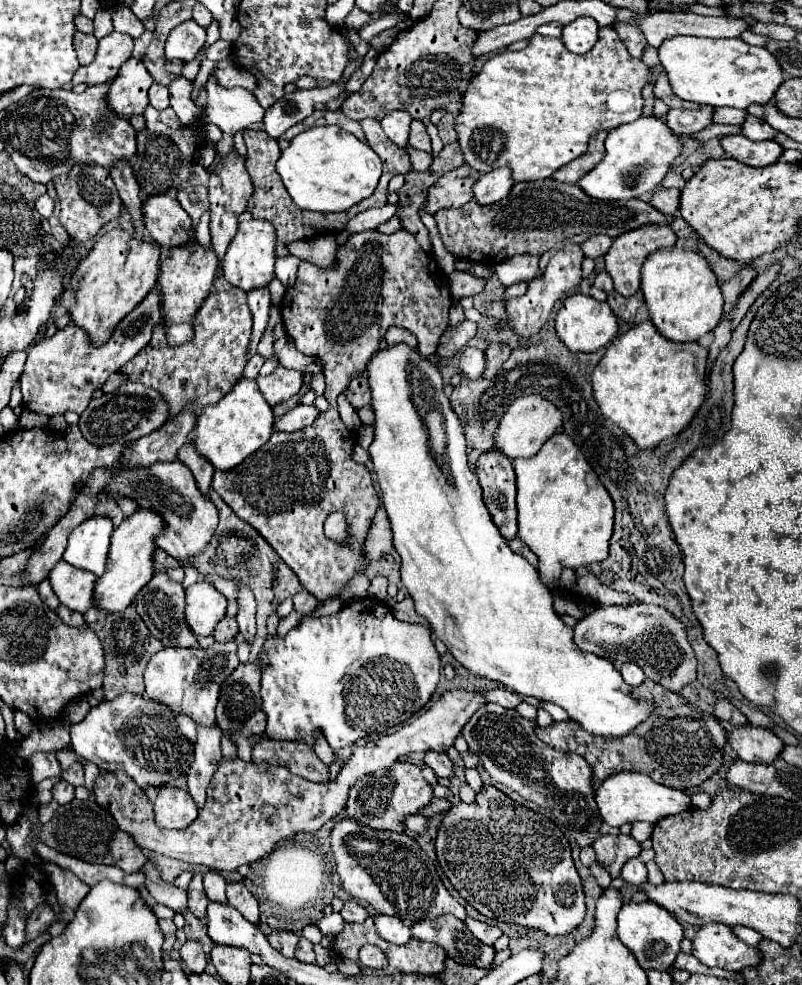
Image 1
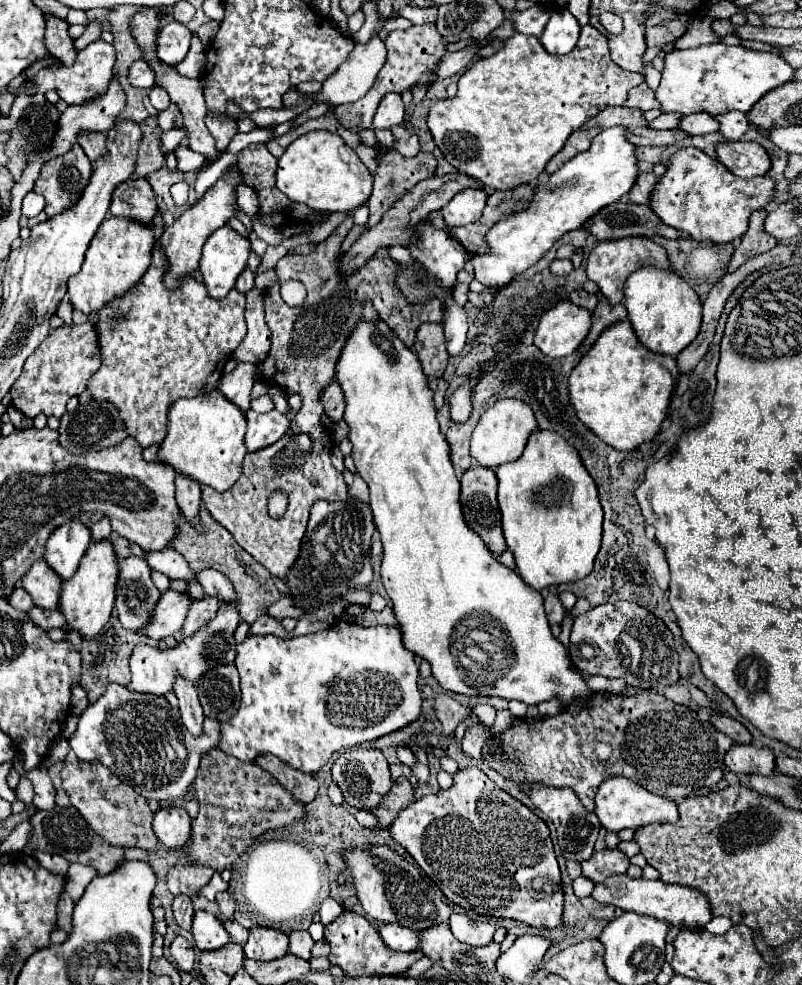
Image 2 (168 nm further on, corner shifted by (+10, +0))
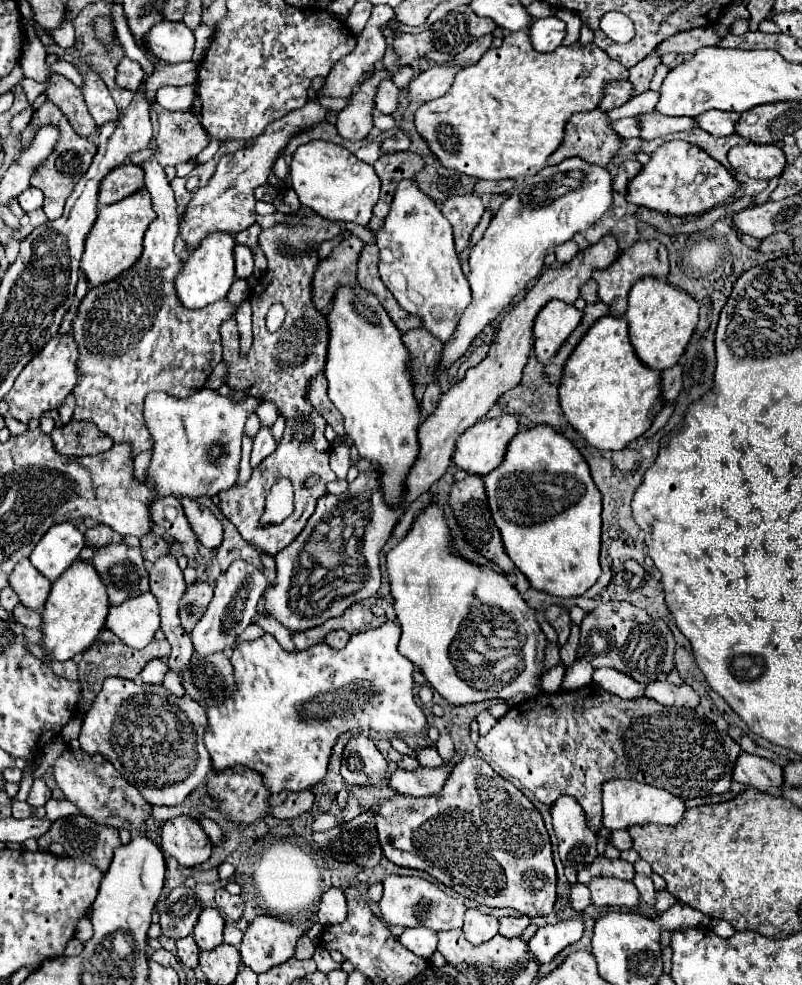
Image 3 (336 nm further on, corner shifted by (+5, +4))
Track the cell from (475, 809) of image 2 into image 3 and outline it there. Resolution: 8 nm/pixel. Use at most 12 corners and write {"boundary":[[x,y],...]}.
{"boundary":[[481,757],[373,805],[383,855],[527,917],[555,909],[541,813]]}

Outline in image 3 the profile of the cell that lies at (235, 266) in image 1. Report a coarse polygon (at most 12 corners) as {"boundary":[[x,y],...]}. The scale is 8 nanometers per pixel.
{"boundary":[[213,233],[175,279],[187,309],[225,299],[235,281],[231,233]]}

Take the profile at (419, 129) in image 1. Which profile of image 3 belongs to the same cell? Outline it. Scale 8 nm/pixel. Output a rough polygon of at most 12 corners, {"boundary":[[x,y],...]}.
{"boundary":[[399,129],[383,141],[385,153],[405,151],[411,145],[409,133]]}

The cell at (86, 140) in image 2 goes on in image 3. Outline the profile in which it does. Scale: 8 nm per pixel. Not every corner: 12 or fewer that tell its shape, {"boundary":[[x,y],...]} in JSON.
{"boundary":[[55,75],[45,93],[65,113],[75,133],[93,139],[79,87]]}

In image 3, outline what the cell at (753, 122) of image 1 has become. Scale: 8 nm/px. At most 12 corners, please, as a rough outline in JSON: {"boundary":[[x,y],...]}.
{"boundary":[[709,111],[697,117],[701,129],[725,137],[735,133],[739,113]]}

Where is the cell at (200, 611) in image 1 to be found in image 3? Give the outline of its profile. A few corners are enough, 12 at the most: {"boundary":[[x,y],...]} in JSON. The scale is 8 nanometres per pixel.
{"boundary":[[157,597],[109,609],[105,627],[133,649],[161,629]]}

